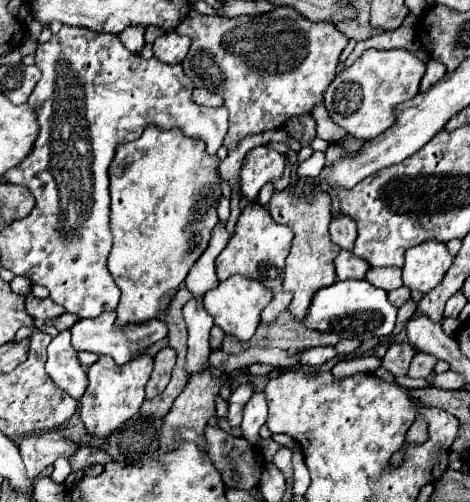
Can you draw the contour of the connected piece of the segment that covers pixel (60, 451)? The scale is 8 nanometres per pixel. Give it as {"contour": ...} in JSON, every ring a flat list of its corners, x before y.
{"contour":[[46,430,44,434,28,434,18,444,28,476,36,478,46,466,54,464,56,458,70,458,78,450,78,444,68,440,58,430]]}

